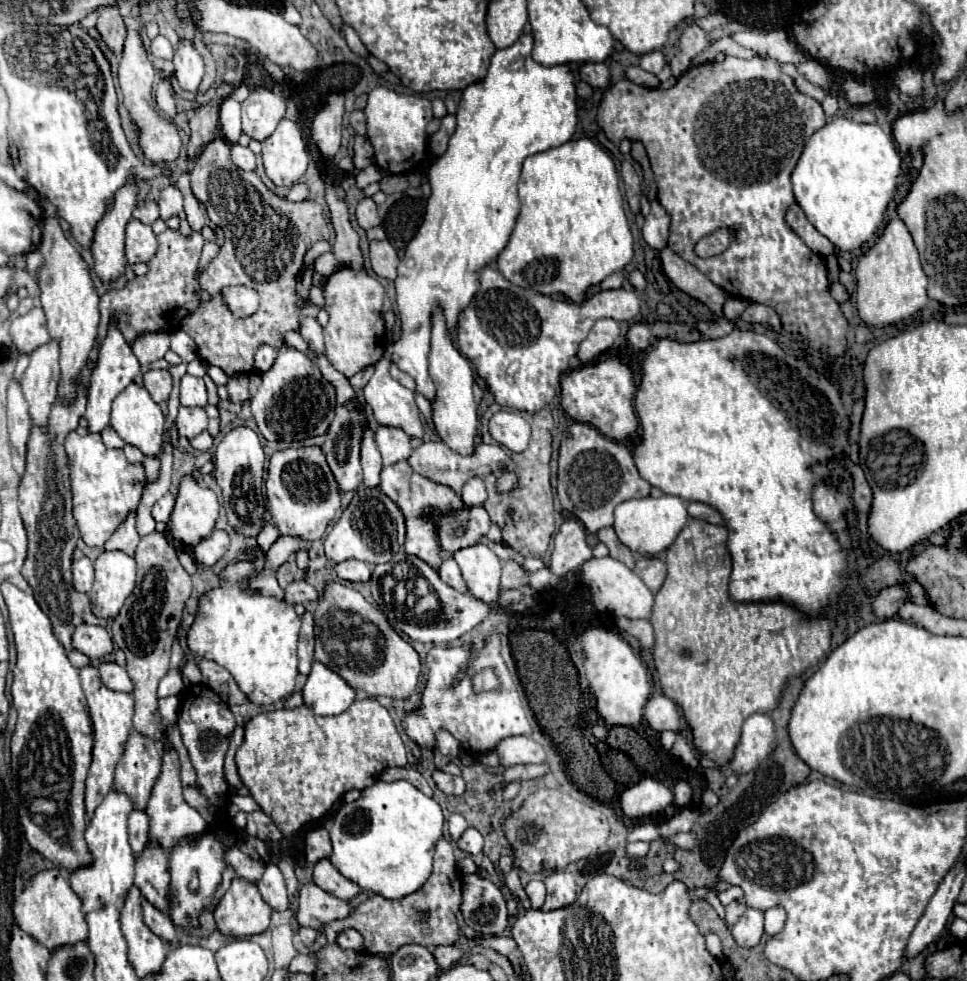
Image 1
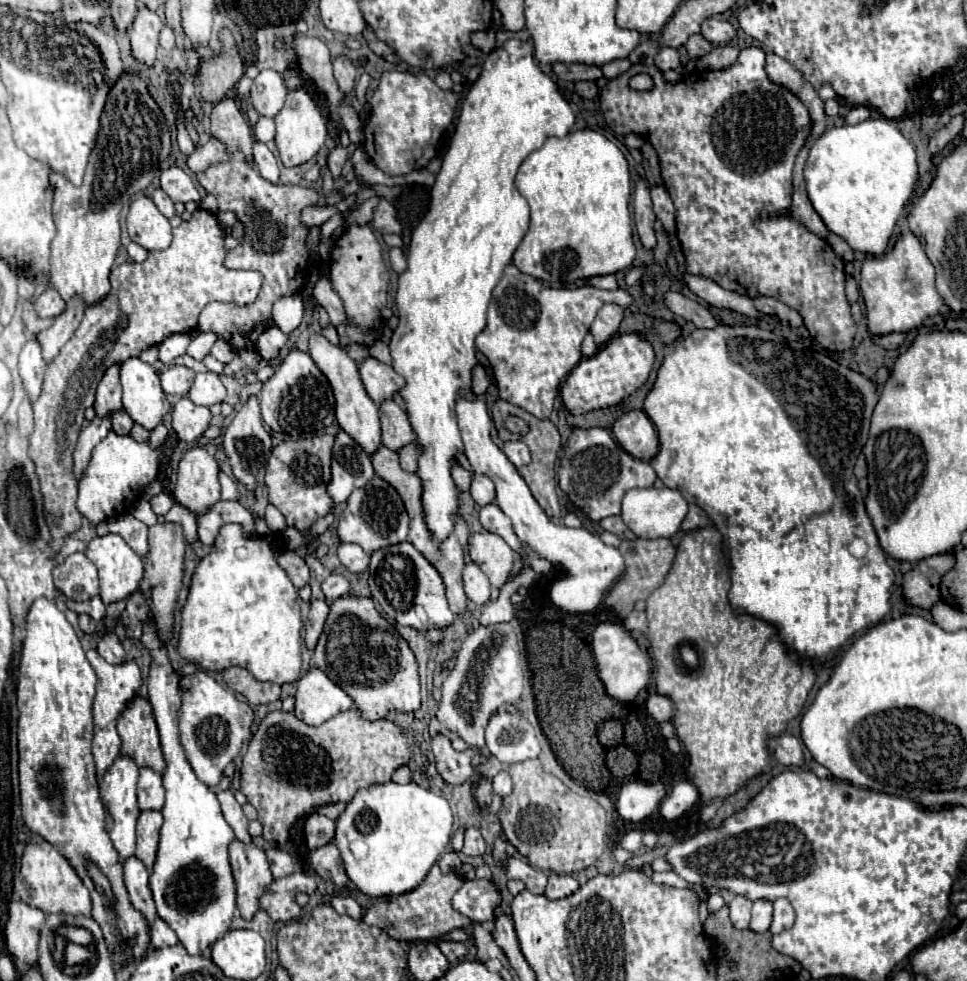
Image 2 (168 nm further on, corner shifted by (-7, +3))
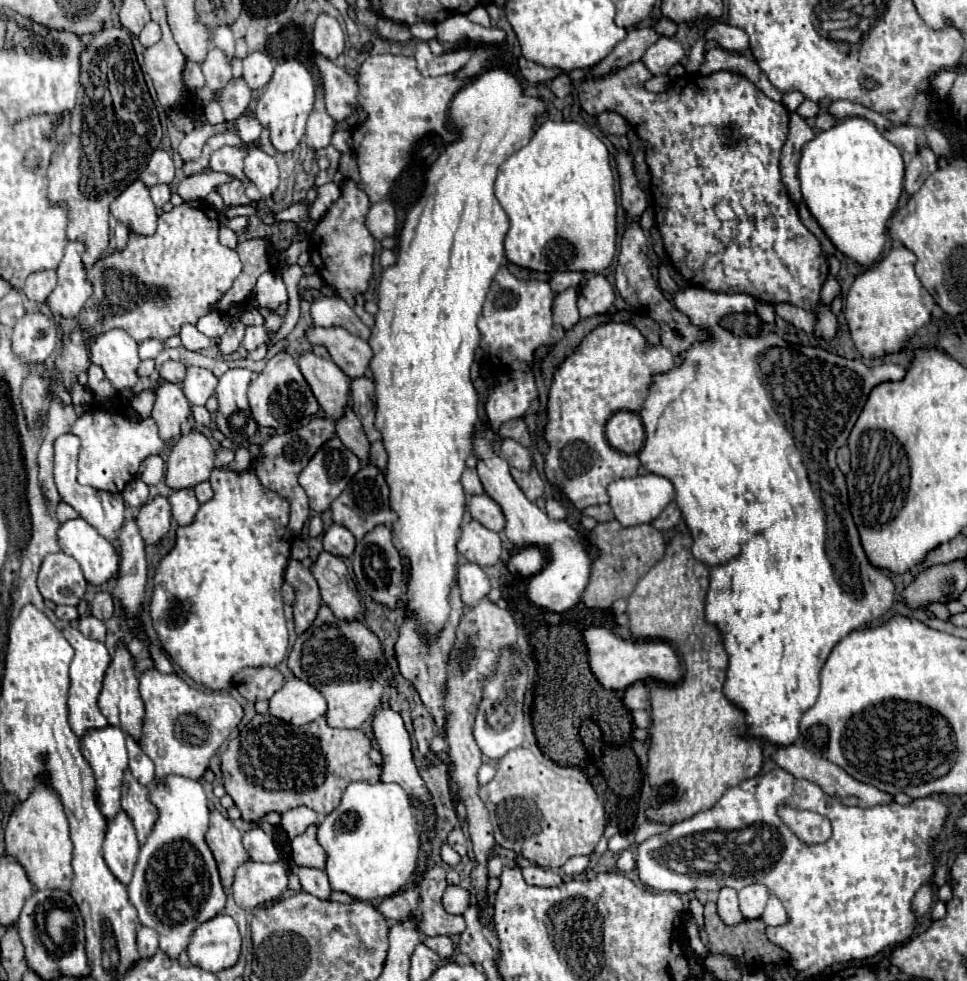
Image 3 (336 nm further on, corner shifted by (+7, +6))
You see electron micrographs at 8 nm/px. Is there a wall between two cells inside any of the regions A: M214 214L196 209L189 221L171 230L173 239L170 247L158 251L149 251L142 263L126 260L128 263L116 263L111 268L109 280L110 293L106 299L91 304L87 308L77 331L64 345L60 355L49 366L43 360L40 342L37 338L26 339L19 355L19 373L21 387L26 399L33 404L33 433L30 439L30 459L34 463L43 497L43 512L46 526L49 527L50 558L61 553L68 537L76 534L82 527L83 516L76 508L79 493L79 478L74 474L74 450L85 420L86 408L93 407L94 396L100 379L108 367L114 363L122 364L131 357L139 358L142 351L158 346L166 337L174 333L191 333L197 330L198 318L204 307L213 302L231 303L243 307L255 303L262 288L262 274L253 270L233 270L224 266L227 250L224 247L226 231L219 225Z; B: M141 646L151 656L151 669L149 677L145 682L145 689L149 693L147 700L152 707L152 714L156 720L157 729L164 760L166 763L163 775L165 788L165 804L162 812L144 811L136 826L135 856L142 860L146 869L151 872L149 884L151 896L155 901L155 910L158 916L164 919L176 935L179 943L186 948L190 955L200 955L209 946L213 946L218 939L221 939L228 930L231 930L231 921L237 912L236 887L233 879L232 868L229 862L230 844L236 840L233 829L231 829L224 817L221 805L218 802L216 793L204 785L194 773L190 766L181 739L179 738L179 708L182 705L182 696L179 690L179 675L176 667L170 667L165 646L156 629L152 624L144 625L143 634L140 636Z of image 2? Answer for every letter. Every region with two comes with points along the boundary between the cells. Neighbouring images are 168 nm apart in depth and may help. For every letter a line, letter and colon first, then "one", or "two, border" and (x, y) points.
A: two, border (47, 366), (39, 394), (33, 404)
B: two, border (161, 812), (162, 823), (159, 830), (157, 854), (150, 869), (151, 871)

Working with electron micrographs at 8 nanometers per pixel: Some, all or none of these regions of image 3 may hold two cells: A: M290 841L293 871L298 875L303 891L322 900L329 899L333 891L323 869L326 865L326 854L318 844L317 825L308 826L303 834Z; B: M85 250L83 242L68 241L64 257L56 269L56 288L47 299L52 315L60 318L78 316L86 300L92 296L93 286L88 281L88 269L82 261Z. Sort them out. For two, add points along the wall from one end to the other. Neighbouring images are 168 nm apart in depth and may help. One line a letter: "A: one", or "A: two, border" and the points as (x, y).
A: two, border (294, 866), (303, 865), (322, 869)
B: one

